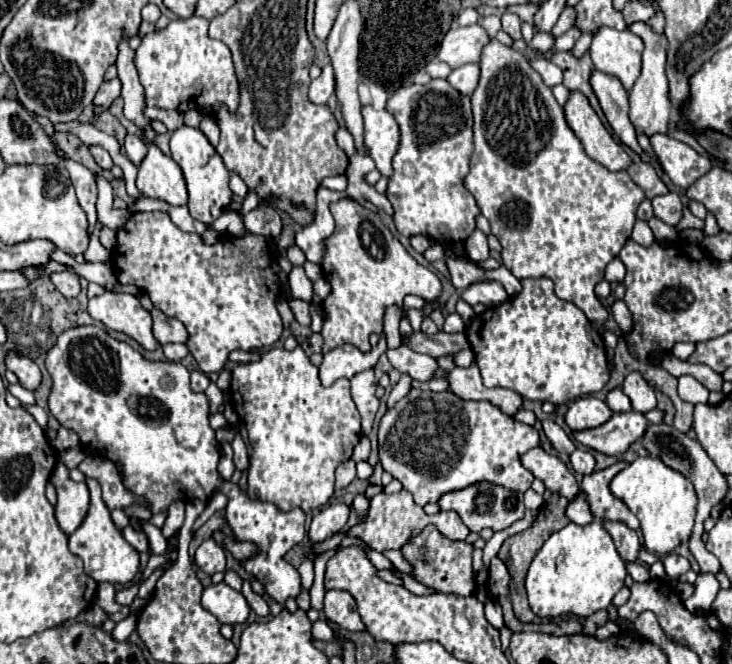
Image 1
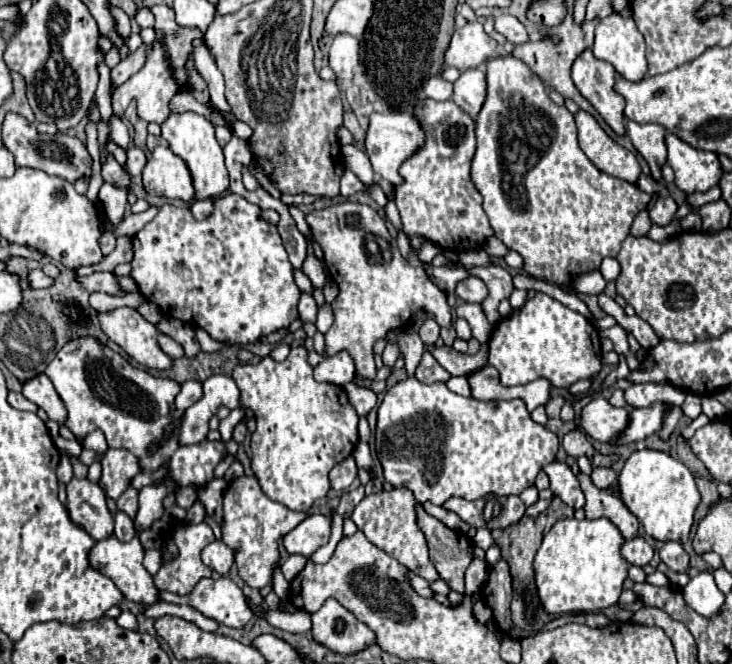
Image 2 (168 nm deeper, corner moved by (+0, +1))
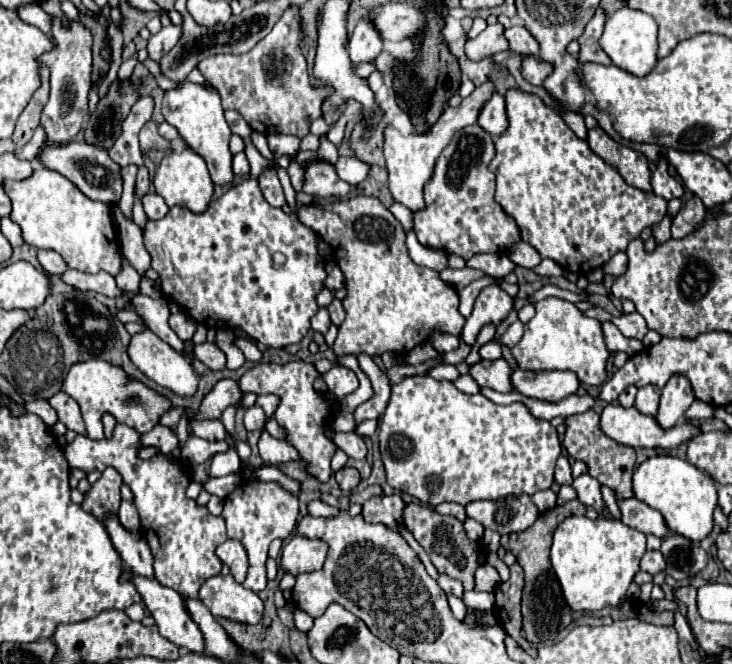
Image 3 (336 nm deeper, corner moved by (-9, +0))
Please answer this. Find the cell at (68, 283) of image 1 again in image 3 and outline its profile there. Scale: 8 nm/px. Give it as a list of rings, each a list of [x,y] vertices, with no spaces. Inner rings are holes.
[[[39,250],[37,252],[37,258],[39,258],[39,264],[49,272],[49,274],[63,274],[67,270],[67,264],[65,260],[53,252],[53,250]]]

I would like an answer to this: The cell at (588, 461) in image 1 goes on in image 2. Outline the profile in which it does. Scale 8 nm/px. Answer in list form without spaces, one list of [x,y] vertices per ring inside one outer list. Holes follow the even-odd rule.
[[[594,469],[592,471],[592,483],[598,489],[612,489],[616,497],[620,497],[618,491],[618,475],[612,469]]]

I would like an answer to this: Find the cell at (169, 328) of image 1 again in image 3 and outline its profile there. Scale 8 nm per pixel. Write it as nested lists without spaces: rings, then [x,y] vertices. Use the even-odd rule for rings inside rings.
[[[211,342],[195,344],[193,346],[193,356],[197,360],[201,360],[211,370],[223,370],[225,368],[225,354]]]

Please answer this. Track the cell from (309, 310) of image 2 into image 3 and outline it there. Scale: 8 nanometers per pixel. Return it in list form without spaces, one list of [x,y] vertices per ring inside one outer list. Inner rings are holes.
[[[319,308],[317,314],[311,318],[311,328],[317,330],[317,332],[321,332],[321,334],[327,332],[329,324],[331,324],[331,320],[329,320],[329,312],[327,312],[327,308]]]

